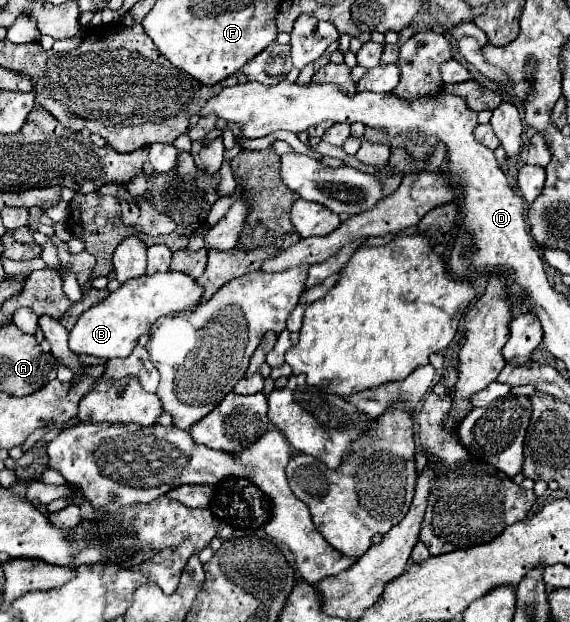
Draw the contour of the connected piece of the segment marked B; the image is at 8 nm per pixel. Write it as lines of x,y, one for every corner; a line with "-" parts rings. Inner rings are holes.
179,271
143,275
125,281
117,291
113,291
105,301
93,305
85,311
69,333
69,349
73,353
85,353
93,357
129,357
141,335
149,333
151,325
161,315
173,315
179,311
189,311
201,303
203,287
189,275

